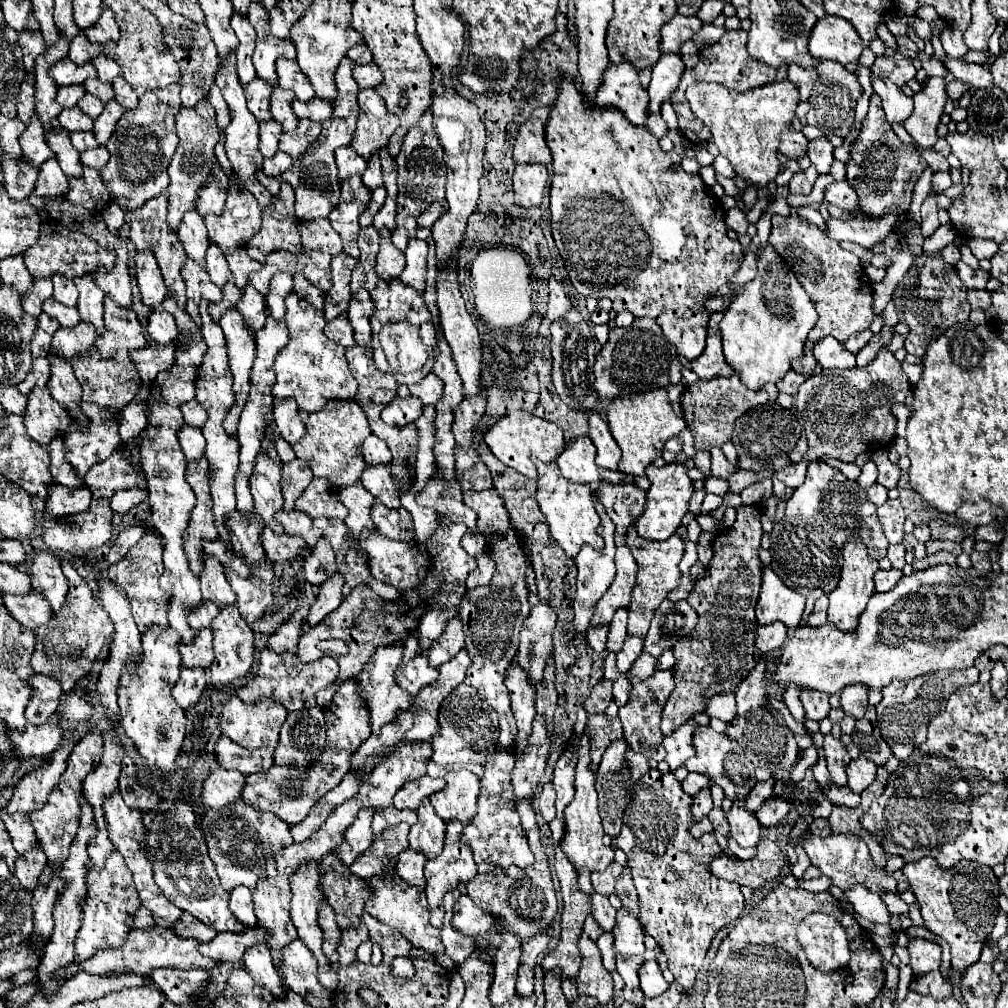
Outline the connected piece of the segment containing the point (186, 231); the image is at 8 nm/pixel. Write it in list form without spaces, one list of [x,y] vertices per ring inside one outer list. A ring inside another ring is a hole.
[[[196,211],[186,213],[186,217],[182,219],[176,235],[178,235],[180,243],[184,245],[188,257],[194,259],[198,265],[204,265],[204,263],[206,263],[206,261],[204,261],[206,249],[210,247],[204,219],[202,219]]]

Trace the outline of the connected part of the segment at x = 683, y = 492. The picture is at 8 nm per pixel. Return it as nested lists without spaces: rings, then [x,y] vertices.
[[[668,463],[664,467],[650,465],[646,469],[646,475],[650,479],[650,489],[646,491],[646,511],[632,523],[636,533],[648,541],[664,541],[672,537],[682,521],[682,517],[688,513],[688,501],[694,491],[690,477],[686,475],[686,467],[682,463]]]

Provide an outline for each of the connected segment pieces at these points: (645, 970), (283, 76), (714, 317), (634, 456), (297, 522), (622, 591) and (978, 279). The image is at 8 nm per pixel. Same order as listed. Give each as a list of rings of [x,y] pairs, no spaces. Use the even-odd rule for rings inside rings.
[[[656,959],[644,961],[644,965],[638,971],[638,977],[640,977],[640,989],[648,997],[658,997],[668,989],[668,983],[662,977],[662,971],[660,971]]]
[[[280,57],[276,61],[276,73],[278,73],[278,85],[282,89],[292,89],[300,101],[310,101],[310,97],[316,95],[310,81],[306,81],[306,75],[302,73],[298,61]]]
[[[716,311],[710,315],[708,323],[708,339],[706,339],[706,349],[702,357],[692,361],[692,369],[700,379],[714,379],[714,377],[730,377],[734,371],[726,363],[722,355],[722,343],[720,343],[720,329],[718,323],[722,321],[723,311]]]
[[[658,387],[642,395],[632,397],[616,397],[606,411],[606,423],[612,431],[612,437],[616,439],[618,447],[622,449],[622,459],[618,463],[618,471],[624,477],[642,477],[644,469],[658,457],[662,457],[664,443],[670,437],[678,437],[680,431],[686,429],[686,423],[682,417],[678,417],[672,411],[672,405],[668,401],[666,389]]]
[[[278,511],[276,519],[284,525],[286,533],[300,535],[306,541],[308,547],[314,545],[314,541],[318,541],[318,537],[322,537],[322,531],[312,525],[312,519],[306,513],[300,513],[300,511],[290,511],[290,513]]]
[[[628,549],[616,551],[616,569],[618,571],[616,571],[616,577],[614,577],[610,589],[604,593],[604,597],[596,605],[592,625],[610,623],[612,615],[620,607],[630,605],[630,599],[632,599],[630,593],[634,589],[634,579],[636,579],[636,561]]]
[[[958,263],[956,265],[956,273],[958,277],[962,277],[962,283],[968,289],[984,289],[986,287],[986,279],[988,279],[988,271],[982,269],[970,269],[966,263]]]

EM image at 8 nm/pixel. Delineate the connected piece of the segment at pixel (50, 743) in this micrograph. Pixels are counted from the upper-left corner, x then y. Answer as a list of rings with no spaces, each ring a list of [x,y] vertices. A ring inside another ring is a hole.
[[[26,725],[26,731],[16,731],[8,727],[8,735],[14,743],[18,757],[46,757],[58,749],[62,743],[62,729],[58,725]]]

